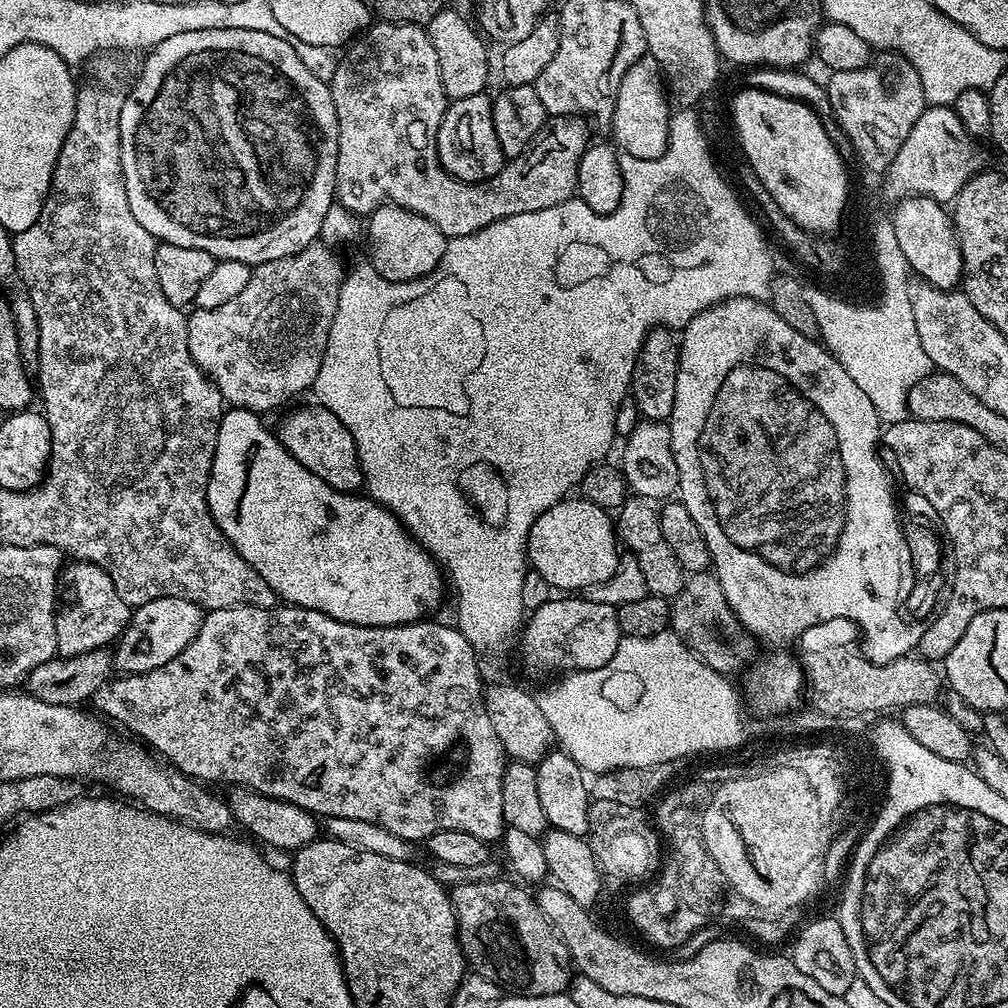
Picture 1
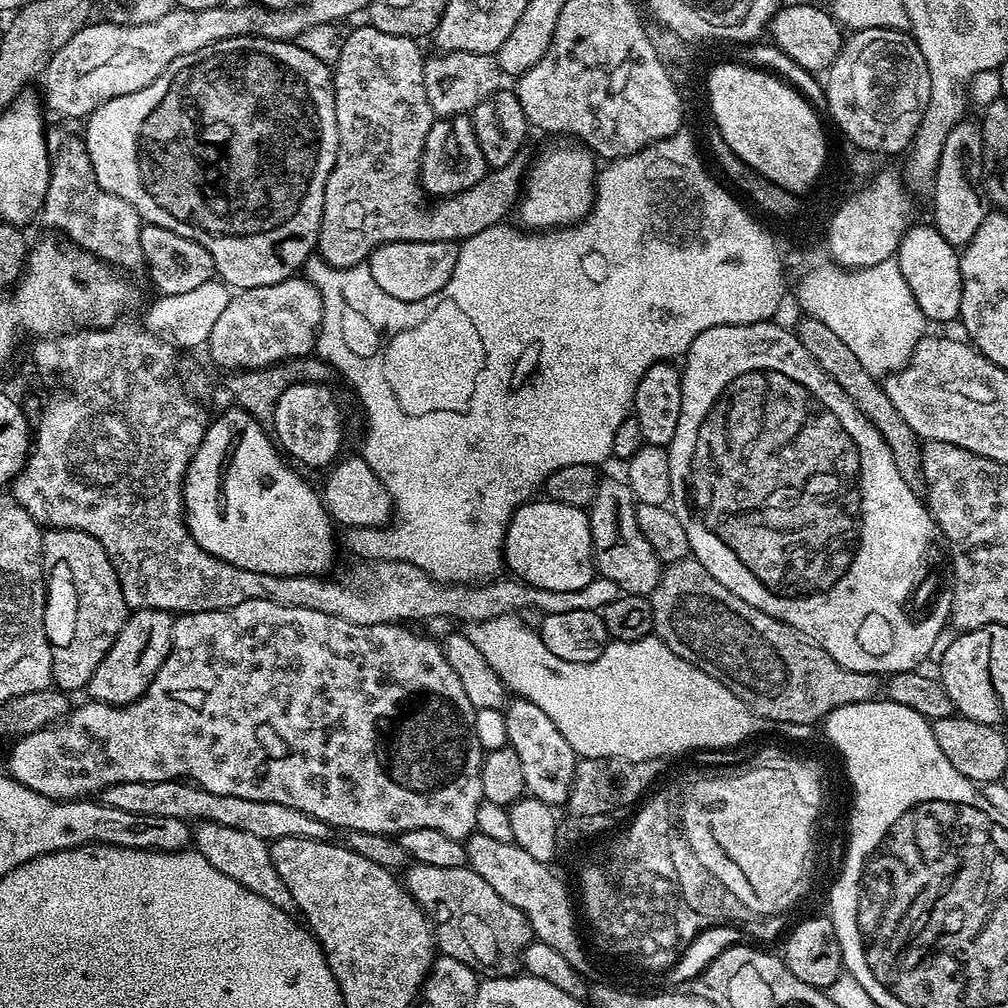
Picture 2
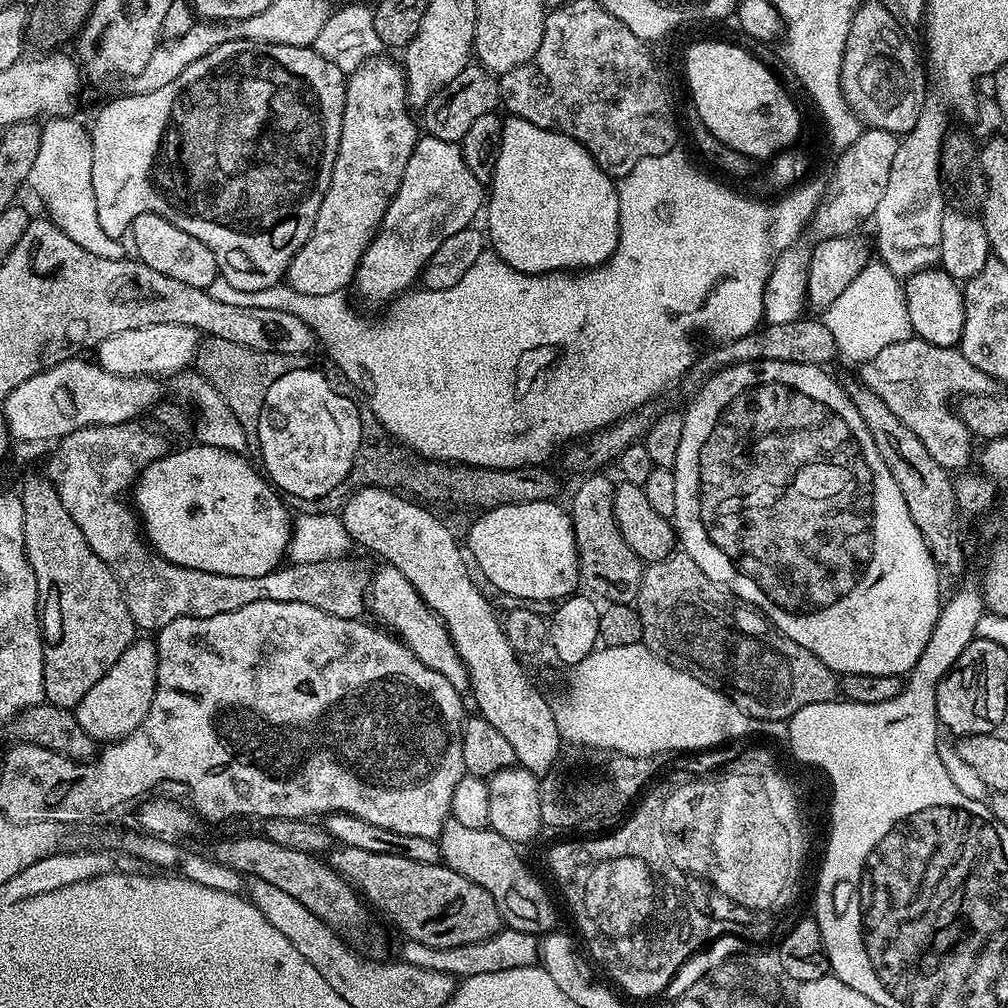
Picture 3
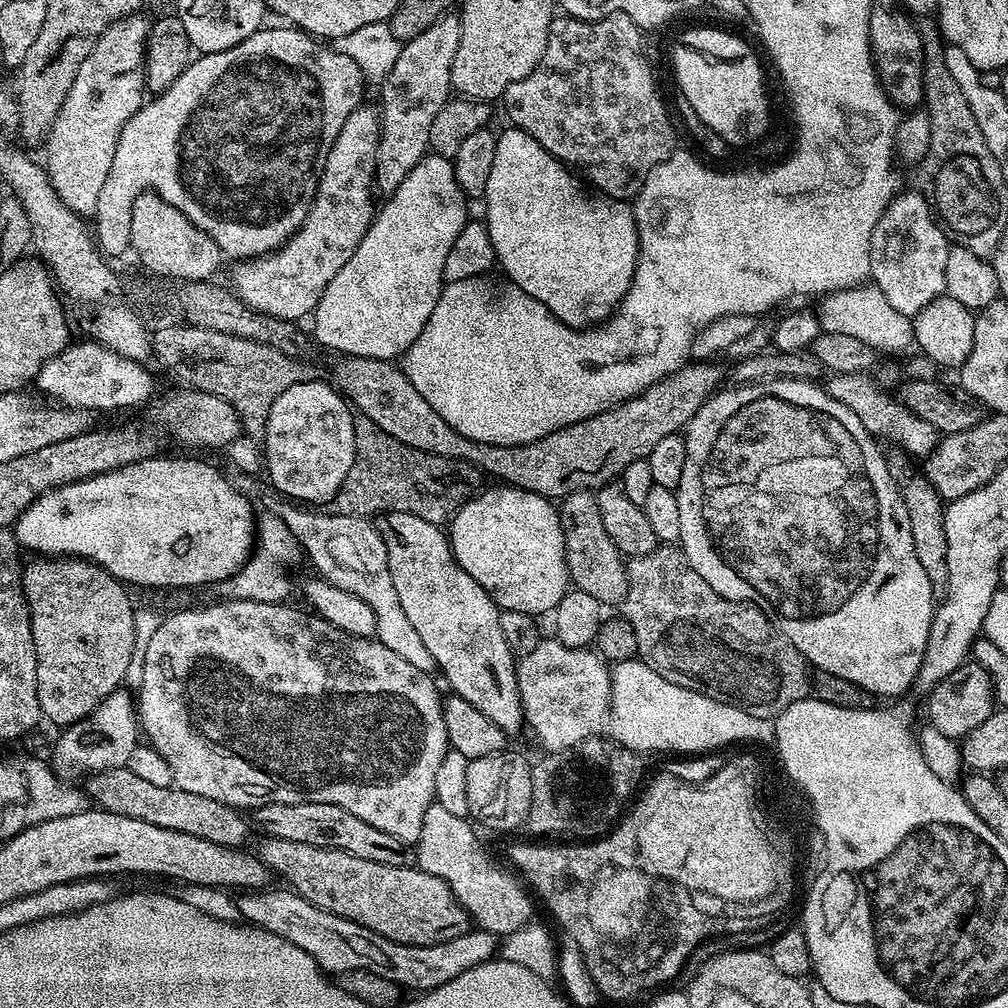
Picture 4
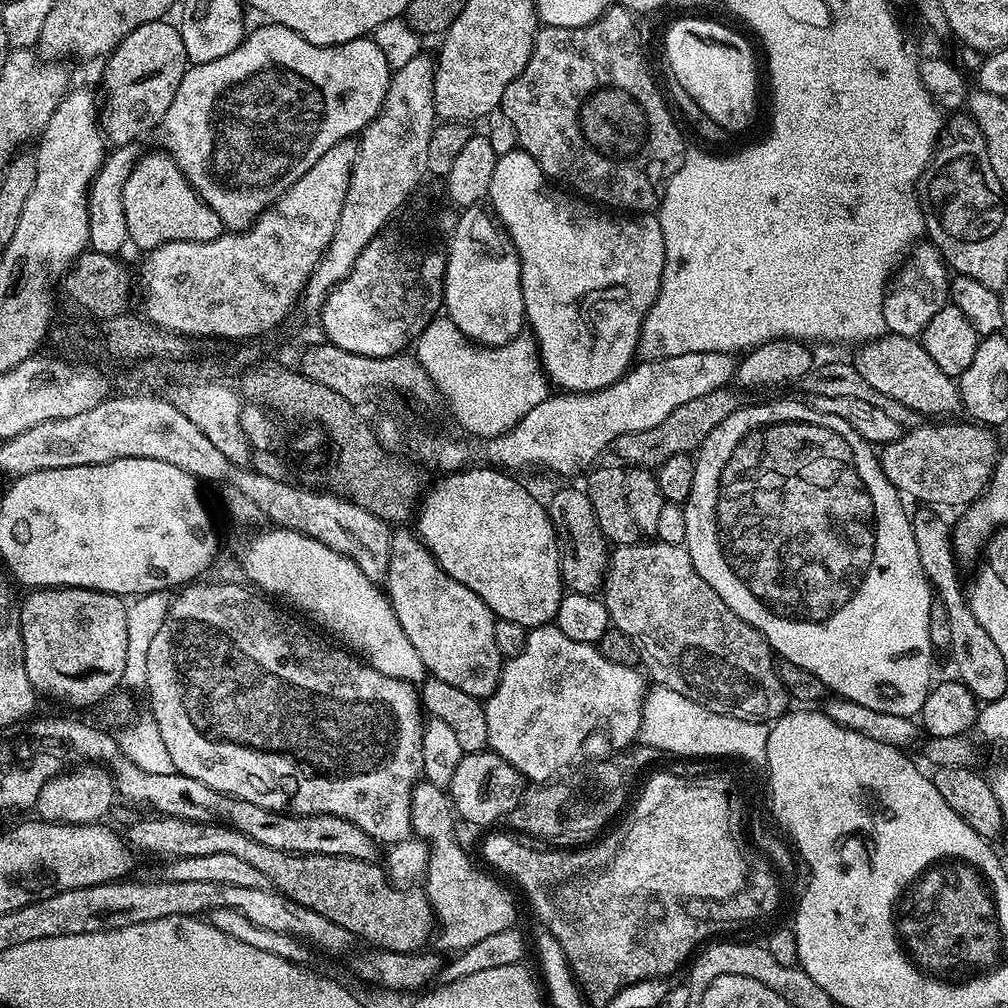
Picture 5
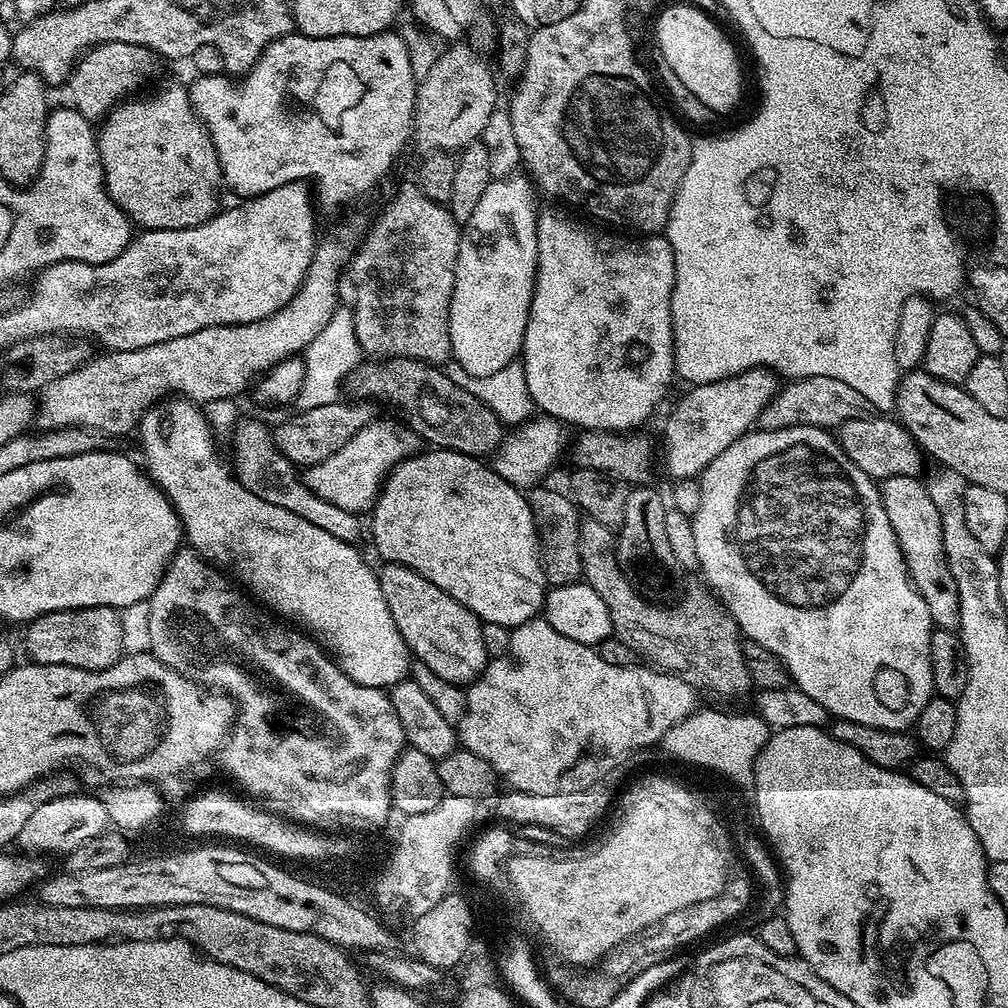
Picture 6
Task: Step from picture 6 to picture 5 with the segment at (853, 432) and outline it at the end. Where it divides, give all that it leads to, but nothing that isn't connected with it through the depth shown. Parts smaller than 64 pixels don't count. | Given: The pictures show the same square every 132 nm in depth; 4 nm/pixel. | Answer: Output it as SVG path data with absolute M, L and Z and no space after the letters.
M928 422L923 426L909 427L896 440L879 449L878 457L886 478L909 501L921 500L918 502L924 506L941 504L944 508L952 508L955 504L967 506L972 501L979 500L988 487L989 480L992 479L992 472L996 468L1002 445L996 441L996 436L992 433L995 431L991 427L975 422L967 423L952 425L952 422Z

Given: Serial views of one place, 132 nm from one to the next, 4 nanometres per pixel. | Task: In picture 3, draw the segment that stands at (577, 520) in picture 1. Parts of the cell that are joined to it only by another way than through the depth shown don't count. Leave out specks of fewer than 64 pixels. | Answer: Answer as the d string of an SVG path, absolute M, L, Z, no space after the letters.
M539 500L538 502L526 502L525 504L511 504L510 506L498 506L497 508L489 508L487 511L485 511L483 514L477 515L480 516L477 518L476 522L473 524L472 529L468 532L468 544L466 540L466 548L467 551L470 553L472 551L471 559L474 561L476 559L476 564L478 567L480 567L480 572L482 575L485 576L486 579L489 580L490 583L493 584L494 587L497 588L500 592L505 592L508 596L513 596L514 599L517 600L517 602L523 602L526 600L551 600L553 602L559 602L575 593L577 591L578 585L580 584L580 563L578 562L578 550L576 549L576 539L574 538L574 526L572 525L572 518L569 512L569 509L567 507L564 508L562 505L560 505L560 502L557 502L556 500Z

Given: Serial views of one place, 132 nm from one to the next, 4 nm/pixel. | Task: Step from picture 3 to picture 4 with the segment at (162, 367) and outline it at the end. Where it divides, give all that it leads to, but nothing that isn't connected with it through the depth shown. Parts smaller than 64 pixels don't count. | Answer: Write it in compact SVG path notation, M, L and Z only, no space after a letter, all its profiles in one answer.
M95 342L83 343L69 343L63 352L41 366L34 379L35 386L46 395L53 396L57 405L77 410L101 408L108 412L111 408L132 408L143 400L153 399L152 376L143 368L145 365L141 361L126 358Z

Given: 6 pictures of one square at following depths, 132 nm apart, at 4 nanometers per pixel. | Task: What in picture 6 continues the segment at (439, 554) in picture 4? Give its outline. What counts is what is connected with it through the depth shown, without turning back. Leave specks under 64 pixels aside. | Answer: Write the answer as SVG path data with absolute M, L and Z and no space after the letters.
M391 562L383 567L378 572L380 589L409 653L419 663L430 666L438 678L446 678L446 682L467 686L477 680L490 659L483 645L482 621L462 602L454 602L446 590L438 590L434 582L422 578L422 574Z

